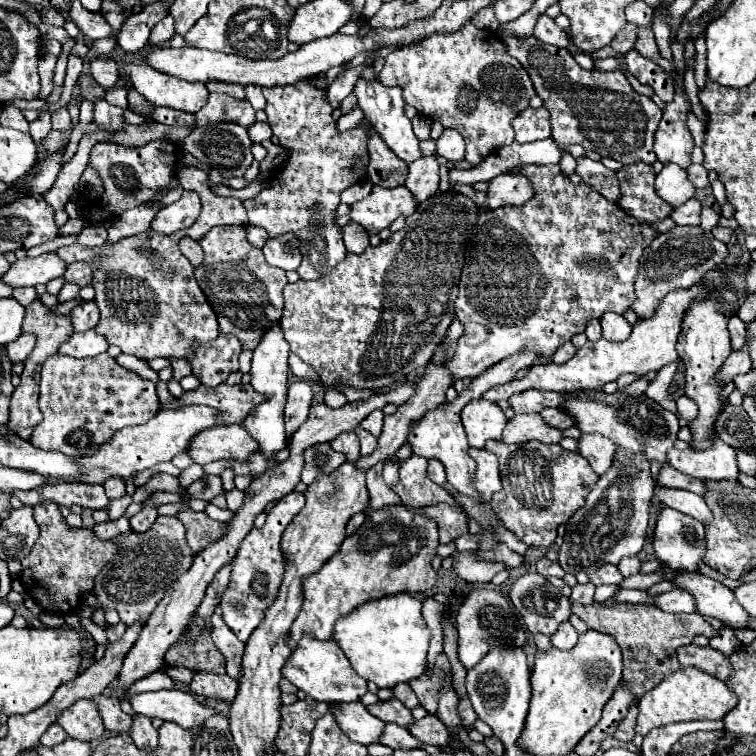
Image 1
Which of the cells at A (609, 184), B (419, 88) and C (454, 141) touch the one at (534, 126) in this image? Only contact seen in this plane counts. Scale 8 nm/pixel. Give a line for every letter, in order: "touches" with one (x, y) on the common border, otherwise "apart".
A: apart
B: touches (514, 118)
C: apart

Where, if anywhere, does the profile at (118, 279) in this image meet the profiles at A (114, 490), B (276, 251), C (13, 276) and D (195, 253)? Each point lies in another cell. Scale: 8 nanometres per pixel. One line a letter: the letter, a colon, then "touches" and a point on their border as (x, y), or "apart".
A: apart
B: apart
C: touches (61, 258)
D: touches (182, 253)

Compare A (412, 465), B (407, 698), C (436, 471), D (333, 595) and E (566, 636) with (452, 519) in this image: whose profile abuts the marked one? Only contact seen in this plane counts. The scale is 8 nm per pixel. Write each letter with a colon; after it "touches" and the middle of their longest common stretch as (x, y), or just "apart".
A: touches (439, 503)
B: apart
C: apart
D: touches (432, 519)
E: apart

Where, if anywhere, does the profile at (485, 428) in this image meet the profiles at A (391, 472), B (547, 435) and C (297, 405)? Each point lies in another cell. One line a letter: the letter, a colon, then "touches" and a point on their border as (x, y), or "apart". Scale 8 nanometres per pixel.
A: apart
B: touches (503, 429)
C: apart

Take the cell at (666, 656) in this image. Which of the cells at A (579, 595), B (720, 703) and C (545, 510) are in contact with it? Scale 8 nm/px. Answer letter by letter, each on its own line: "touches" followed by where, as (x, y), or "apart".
A: touches (582, 603)
B: touches (659, 683)
C: apart

